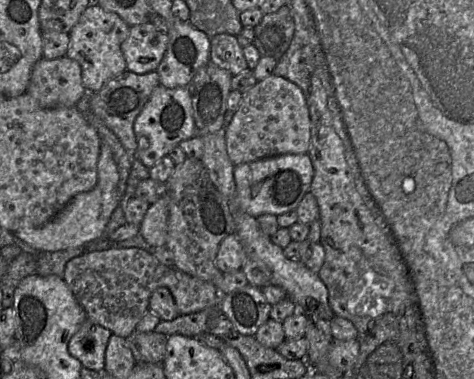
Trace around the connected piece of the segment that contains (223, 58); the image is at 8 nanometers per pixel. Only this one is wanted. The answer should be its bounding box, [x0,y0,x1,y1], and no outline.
[210,34,248,76]

